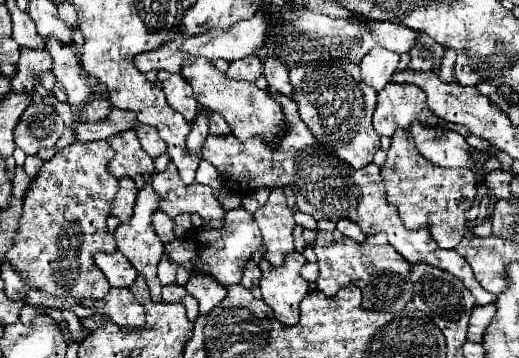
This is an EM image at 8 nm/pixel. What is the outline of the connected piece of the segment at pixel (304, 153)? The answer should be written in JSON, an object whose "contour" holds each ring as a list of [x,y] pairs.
{"contour":[[[269,90],[269,96],[281,104],[281,110],[285,110],[285,138],[277,142],[277,146],[265,146],[261,138],[249,138],[245,144],[235,140],[233,134],[225,136],[207,136],[201,156],[211,162],[217,172],[221,174],[223,184],[233,192],[241,194],[251,188],[275,188],[275,186],[289,186],[297,198],[297,208],[301,212],[311,214],[315,220],[329,218],[333,222],[341,218],[349,218],[351,222],[359,224],[365,236],[375,236],[377,232],[385,232],[389,236],[389,244],[409,262],[427,262],[431,266],[437,266],[441,270],[451,272],[453,276],[461,278],[463,284],[473,292],[477,298],[477,304],[491,304],[497,300],[497,296],[489,294],[479,286],[475,280],[471,266],[463,256],[459,256],[455,250],[445,250],[439,248],[433,236],[429,234],[429,228],[421,230],[405,230],[399,216],[397,208],[387,202],[387,192],[385,192],[385,182],[381,176],[381,168],[377,164],[369,164],[361,170],[351,168],[347,162],[341,162],[339,158],[333,158],[321,142],[317,142],[311,134],[311,130],[301,122],[297,104],[293,98],[285,98],[285,94],[273,94]]]}

